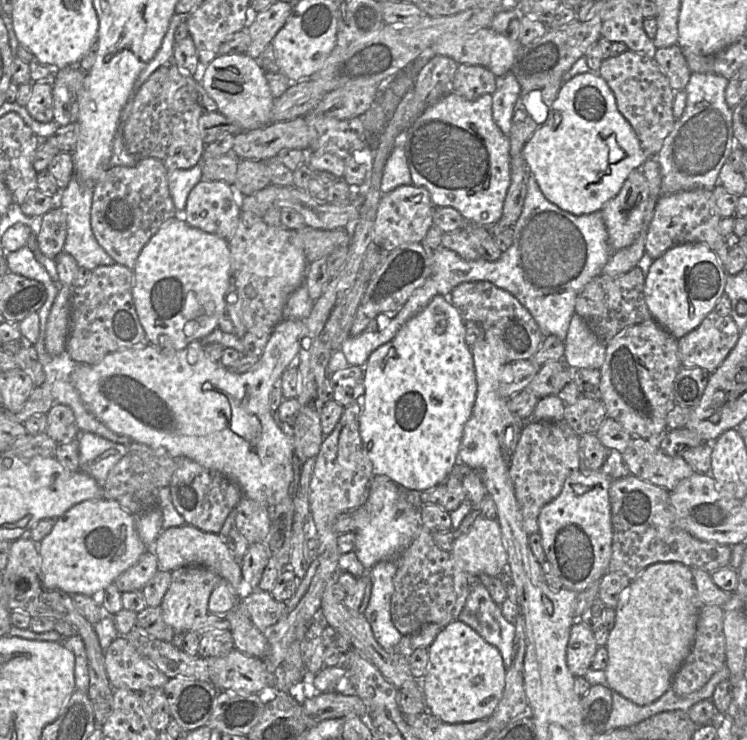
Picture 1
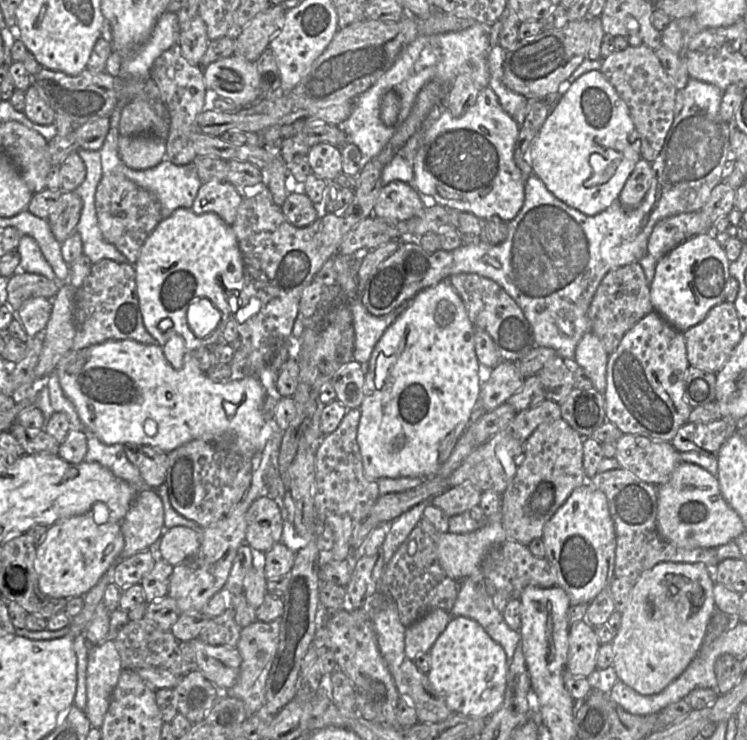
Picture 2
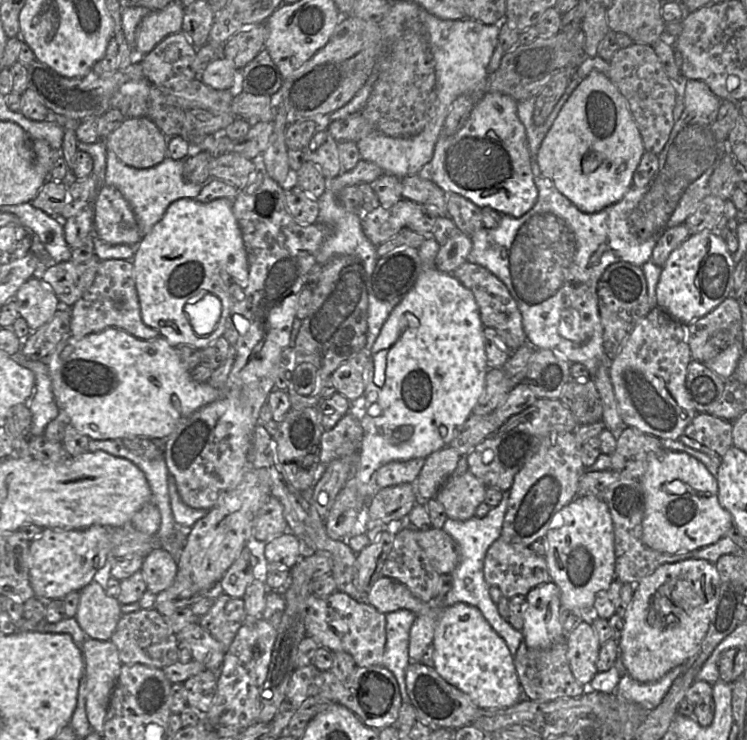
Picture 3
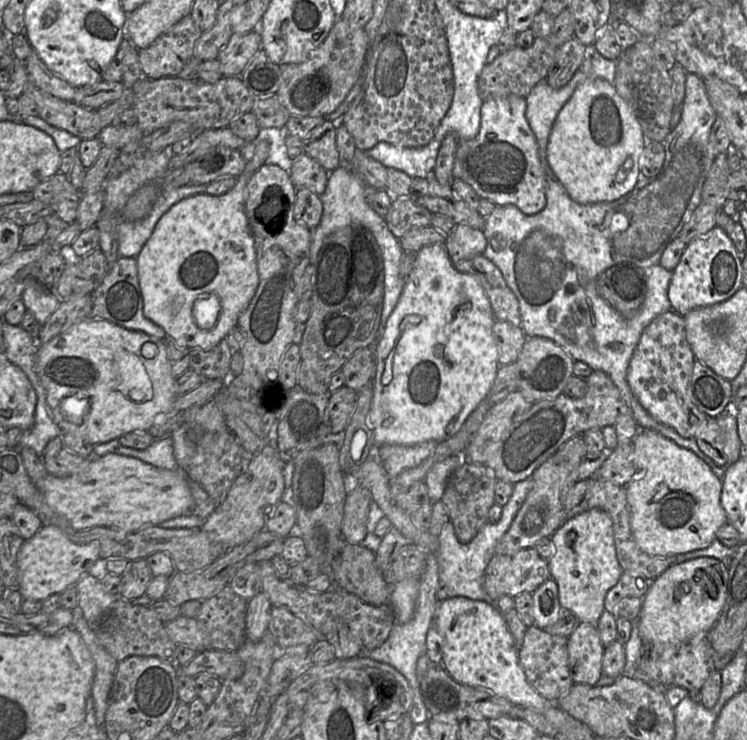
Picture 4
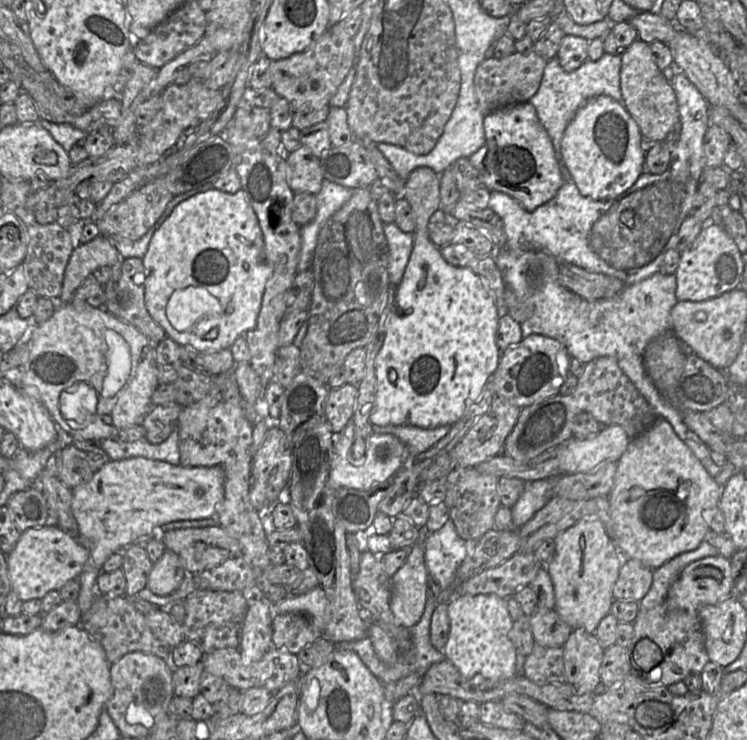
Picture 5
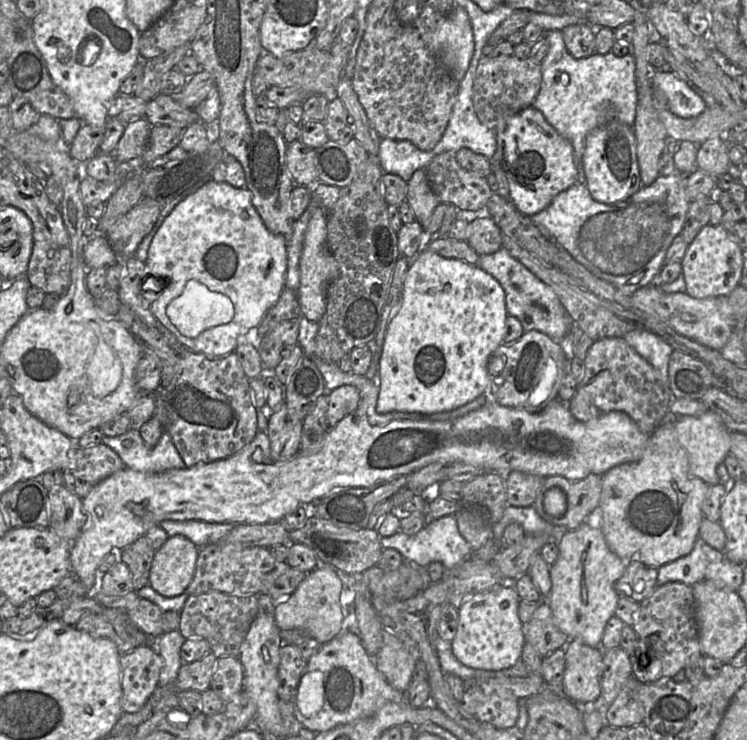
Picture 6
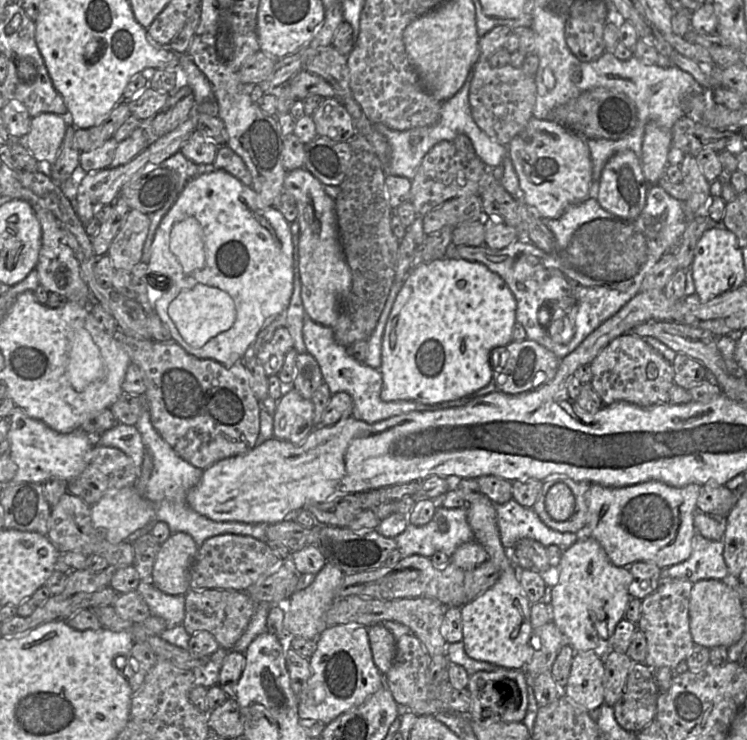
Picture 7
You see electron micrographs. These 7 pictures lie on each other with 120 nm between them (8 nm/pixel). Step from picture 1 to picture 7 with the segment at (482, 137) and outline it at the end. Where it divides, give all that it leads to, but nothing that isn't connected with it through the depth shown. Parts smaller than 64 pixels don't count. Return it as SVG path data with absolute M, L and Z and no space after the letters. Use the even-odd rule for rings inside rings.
M532 117L525 129L507 147L519 179L522 197L528 205L537 209L542 218L559 218L569 207L580 204L589 197L593 165L587 139L563 124Z

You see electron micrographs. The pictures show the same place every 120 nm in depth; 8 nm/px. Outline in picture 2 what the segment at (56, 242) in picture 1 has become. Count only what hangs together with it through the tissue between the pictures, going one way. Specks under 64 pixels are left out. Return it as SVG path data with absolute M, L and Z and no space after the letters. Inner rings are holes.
M75 191L62 192L55 208L47 218L51 231L59 243L62 244L76 231L82 207L82 200Z

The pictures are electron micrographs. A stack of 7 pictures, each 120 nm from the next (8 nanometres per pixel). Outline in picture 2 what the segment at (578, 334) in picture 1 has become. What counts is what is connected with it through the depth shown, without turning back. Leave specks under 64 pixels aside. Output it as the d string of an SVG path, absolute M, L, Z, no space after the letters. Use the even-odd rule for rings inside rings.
M592 331L582 336L575 349L574 363L586 370L593 387L600 393L604 393L606 388L608 357L609 354Z

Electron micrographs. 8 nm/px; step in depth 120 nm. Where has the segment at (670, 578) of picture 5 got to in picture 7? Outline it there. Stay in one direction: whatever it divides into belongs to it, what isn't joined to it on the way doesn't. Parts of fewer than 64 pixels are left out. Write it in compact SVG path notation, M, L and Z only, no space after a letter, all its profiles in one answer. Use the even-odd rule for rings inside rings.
M696 533L692 552L685 561L663 569L663 576L695 583L704 579L728 580L729 571L723 556L724 542L709 540Z

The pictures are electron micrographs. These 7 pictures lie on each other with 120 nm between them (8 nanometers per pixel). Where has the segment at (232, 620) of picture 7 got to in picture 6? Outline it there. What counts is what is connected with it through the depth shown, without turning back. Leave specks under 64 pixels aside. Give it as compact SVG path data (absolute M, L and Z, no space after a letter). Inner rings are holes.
M218 591L189 595L180 612L178 631L185 639L203 638L211 646L211 652L219 659L238 657L240 647L259 614L258 595L232 595Z

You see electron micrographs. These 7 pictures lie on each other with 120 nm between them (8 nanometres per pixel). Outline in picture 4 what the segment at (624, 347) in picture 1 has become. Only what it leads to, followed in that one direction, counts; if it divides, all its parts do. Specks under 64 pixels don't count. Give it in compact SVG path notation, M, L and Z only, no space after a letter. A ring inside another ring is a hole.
M671 310L655 317L644 328L631 357L627 383L641 406L658 422L668 425L684 438L698 438L698 430L706 425L708 416L691 401L688 384L695 357L687 342L685 321L682 315Z

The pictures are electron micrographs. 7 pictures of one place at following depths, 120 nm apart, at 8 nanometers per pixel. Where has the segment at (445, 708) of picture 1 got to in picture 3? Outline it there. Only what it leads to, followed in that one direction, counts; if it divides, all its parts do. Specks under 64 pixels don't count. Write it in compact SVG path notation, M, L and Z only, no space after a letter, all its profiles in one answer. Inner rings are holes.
M462 602L442 607L433 646L437 673L467 694L480 709L507 708L524 698L513 656L477 607Z

